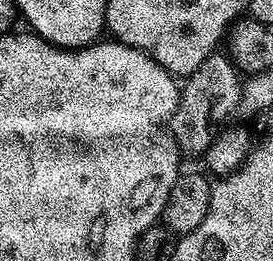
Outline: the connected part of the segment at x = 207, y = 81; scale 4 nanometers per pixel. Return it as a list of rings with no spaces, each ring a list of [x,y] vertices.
[[[214,53],[207,56],[203,65],[199,65],[199,69],[195,69],[184,80],[180,92],[181,100],[177,102],[171,124],[173,140],[177,142],[182,156],[204,156],[209,149],[209,144],[215,138],[213,126],[223,122],[229,114],[232,116],[239,105],[241,83],[230,56],[225,53]]]

